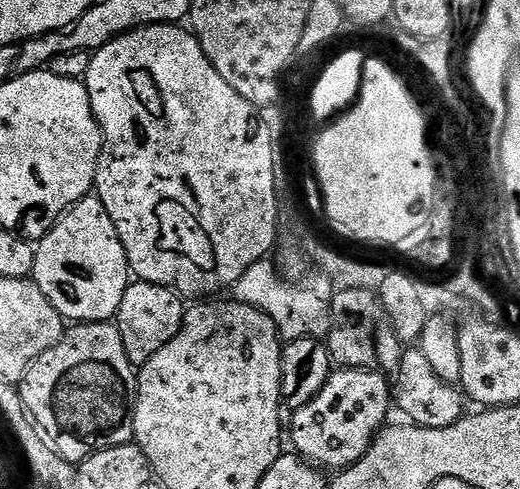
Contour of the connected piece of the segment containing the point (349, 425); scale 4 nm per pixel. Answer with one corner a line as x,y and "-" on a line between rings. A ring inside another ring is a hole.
375,369
332,370
321,393
290,416
294,454
306,459
311,466
331,473
349,468
370,449
371,442
388,422
387,410
392,410
392,407
393,391
386,374

